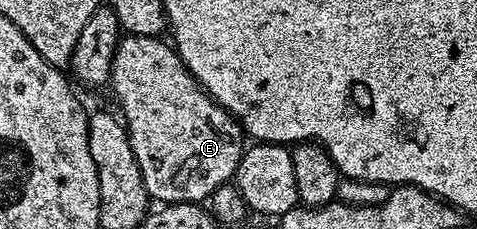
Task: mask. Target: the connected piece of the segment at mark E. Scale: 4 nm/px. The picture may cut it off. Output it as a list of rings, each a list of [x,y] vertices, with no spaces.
[[[135,33],[123,36],[112,59],[108,85],[114,88],[117,108],[126,130],[130,132],[132,151],[136,155],[136,163],[140,163],[147,197],[162,205],[175,205],[181,201],[202,203],[210,198],[216,187],[227,184],[233,178],[244,152],[244,130],[236,118],[218,105],[187,71],[173,44],[166,42],[165,45],[162,40],[161,36]]]

